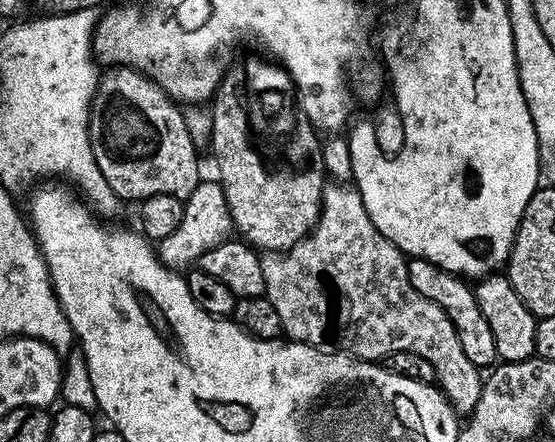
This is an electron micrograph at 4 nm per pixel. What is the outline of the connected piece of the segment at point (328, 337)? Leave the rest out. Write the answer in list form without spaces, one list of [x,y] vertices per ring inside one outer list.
[[[328,184],[324,188],[324,201],[320,203],[320,218],[298,244],[283,252],[268,252],[261,257],[262,276],[266,276],[264,297],[274,304],[282,320],[284,334],[293,342],[305,342],[307,346],[335,348],[354,358],[384,360],[387,354],[417,354],[432,365],[436,373],[435,385],[447,398],[457,415],[471,415],[480,399],[482,374],[466,356],[460,343],[460,333],[452,321],[422,292],[414,292],[410,284],[408,263],[399,248],[378,228],[362,204],[362,196],[355,185]]]

